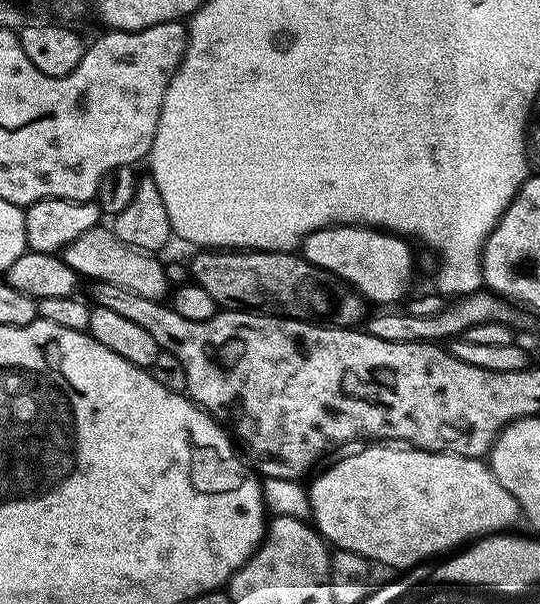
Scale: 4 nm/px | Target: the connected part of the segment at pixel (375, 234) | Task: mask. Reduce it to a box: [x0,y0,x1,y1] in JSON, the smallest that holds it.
[300,225,410,305]

